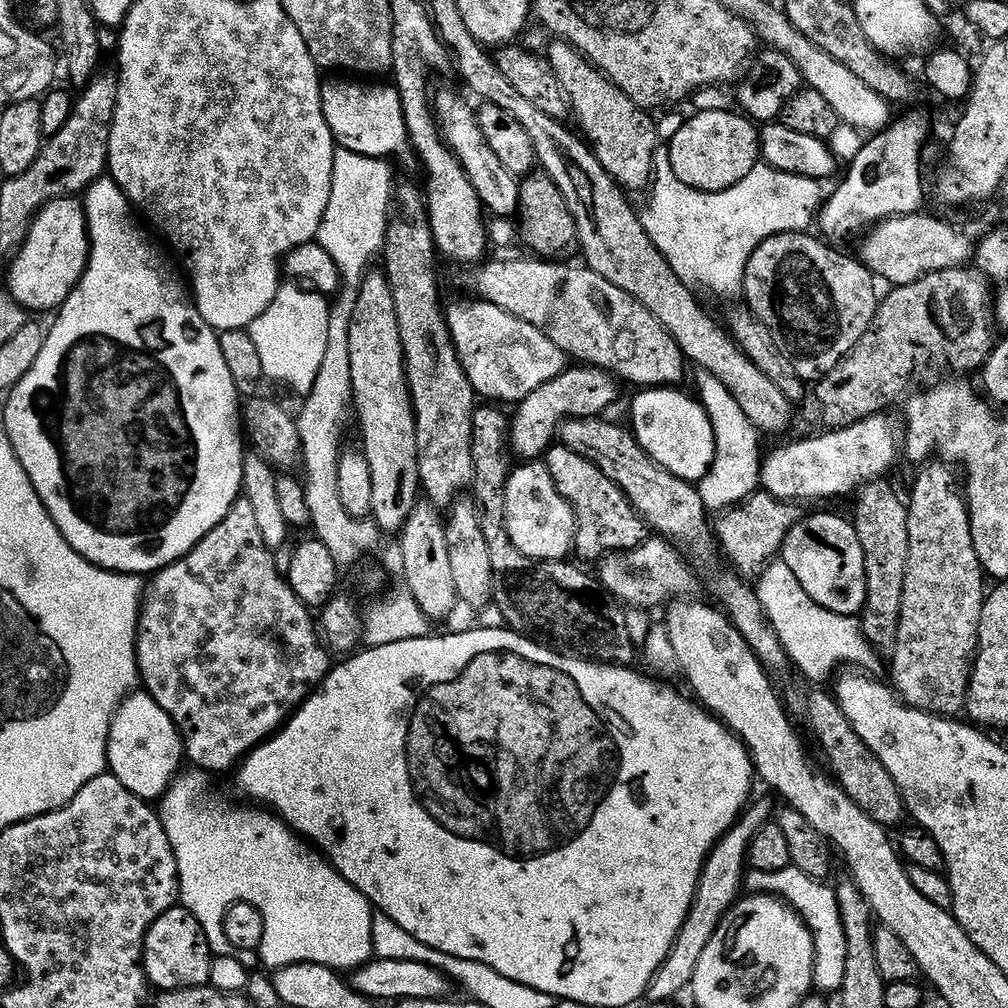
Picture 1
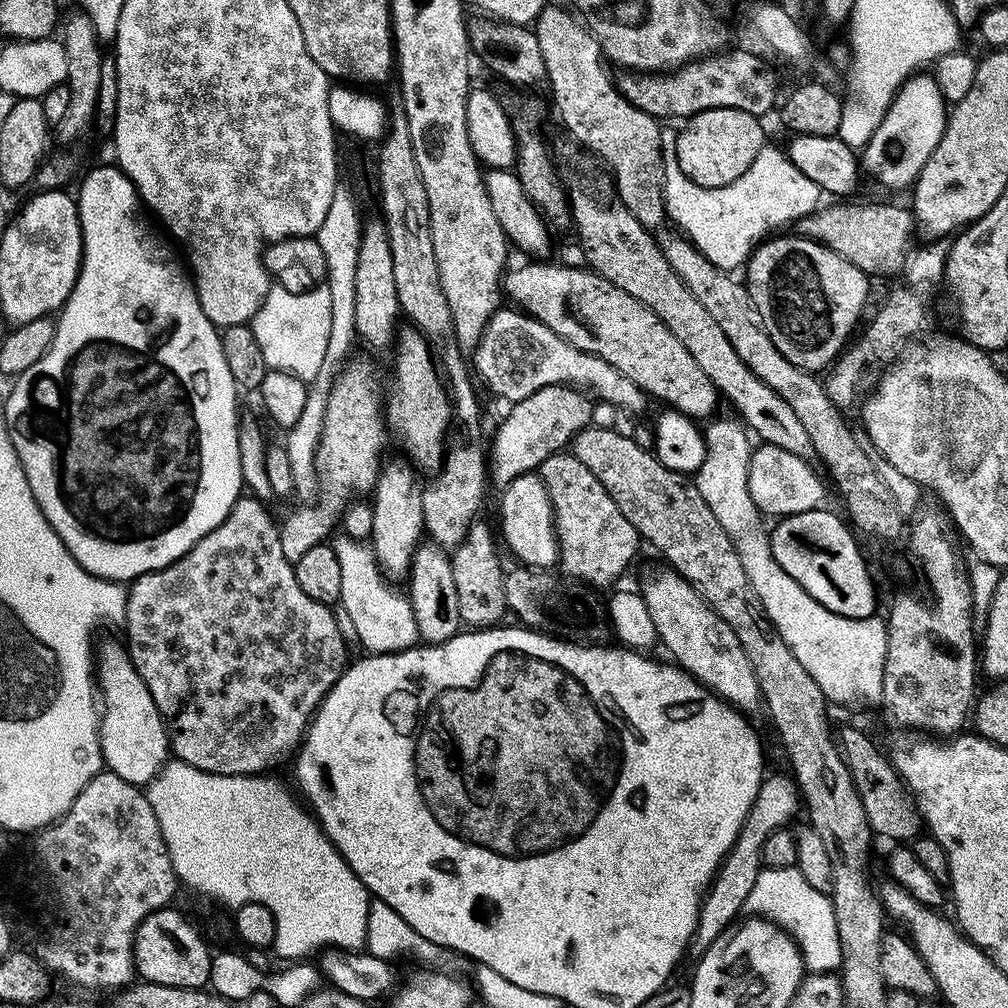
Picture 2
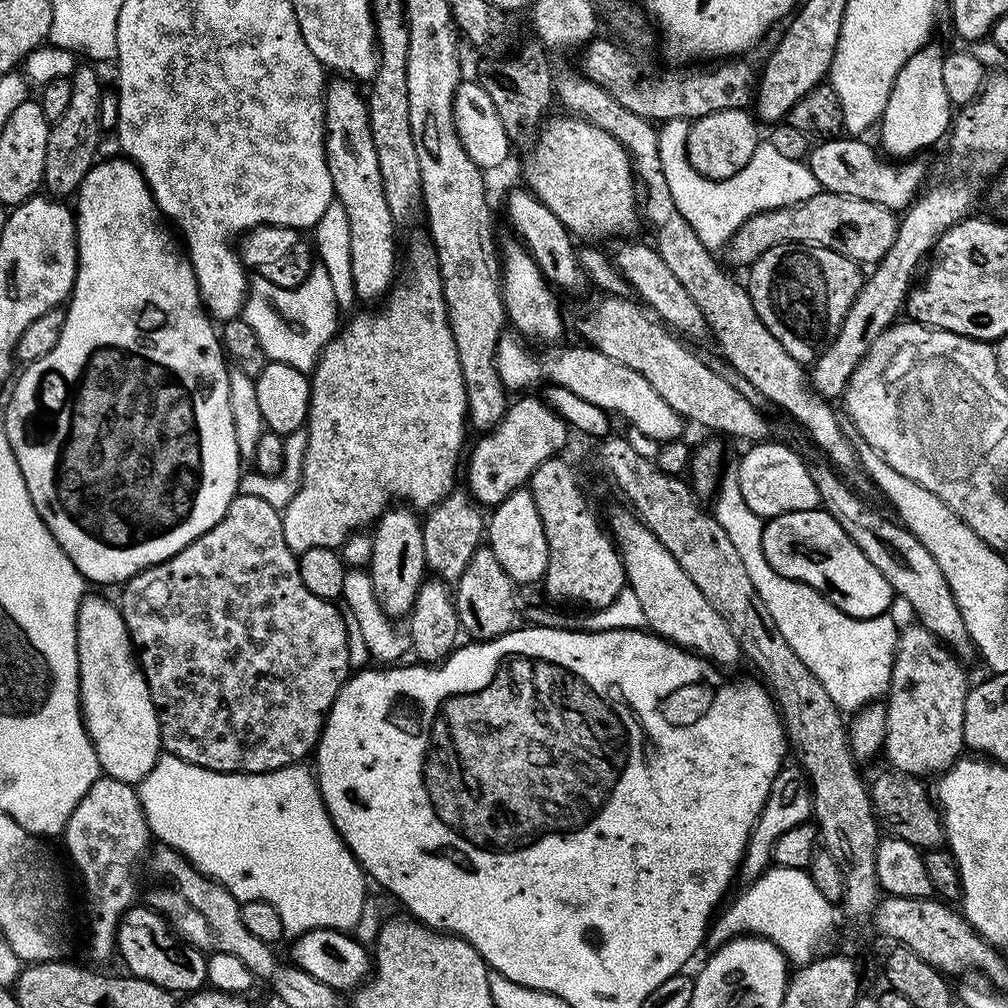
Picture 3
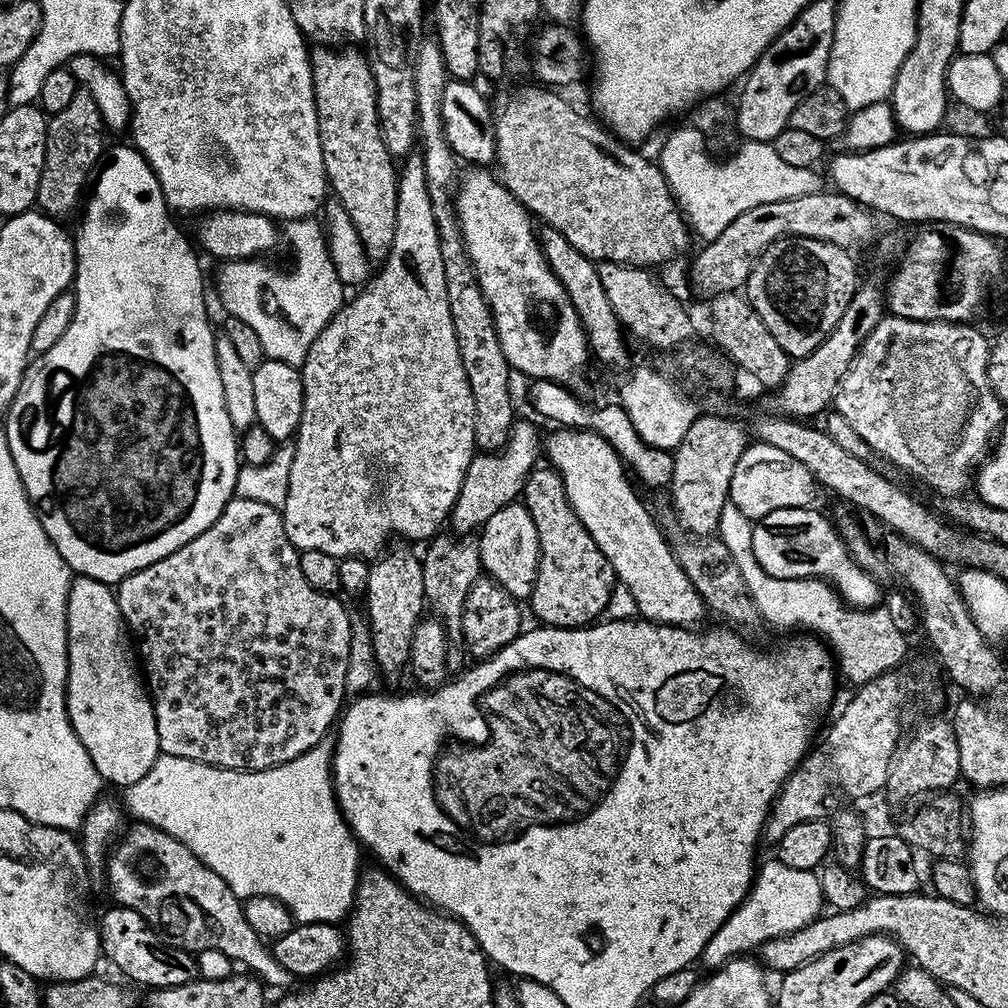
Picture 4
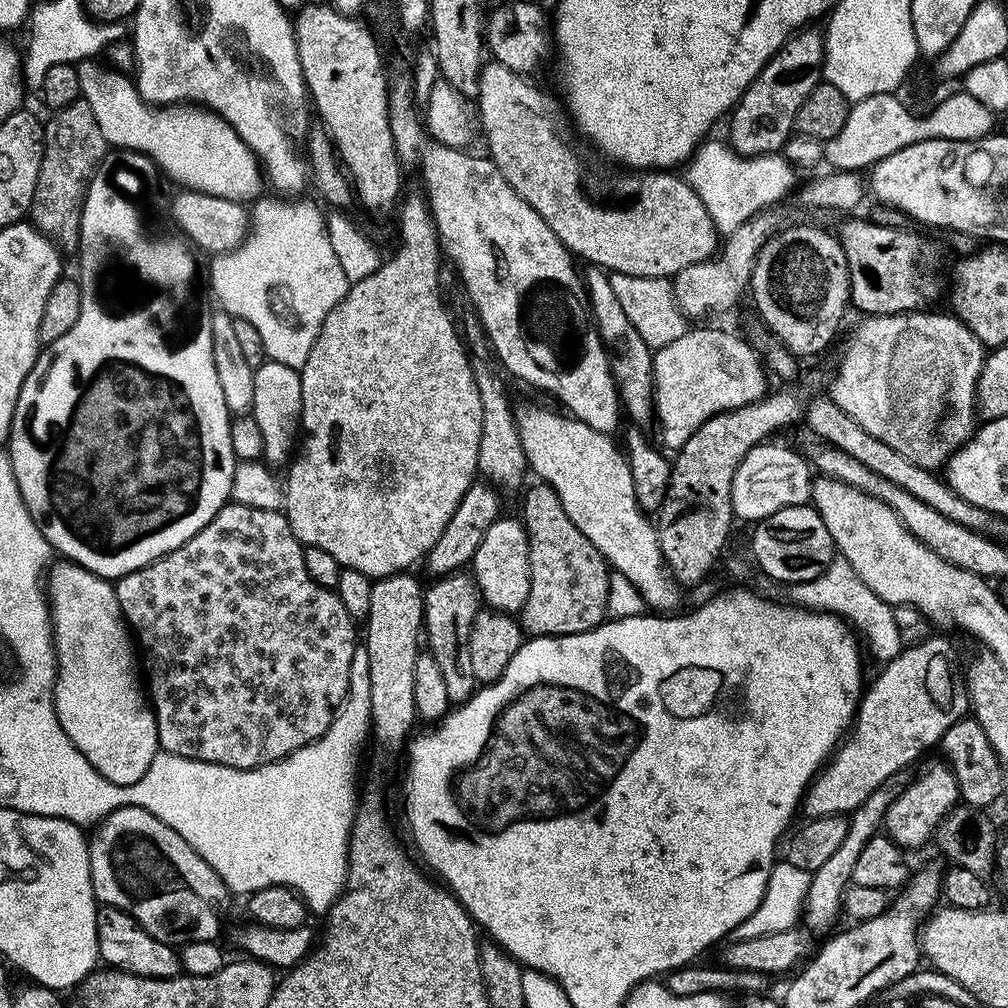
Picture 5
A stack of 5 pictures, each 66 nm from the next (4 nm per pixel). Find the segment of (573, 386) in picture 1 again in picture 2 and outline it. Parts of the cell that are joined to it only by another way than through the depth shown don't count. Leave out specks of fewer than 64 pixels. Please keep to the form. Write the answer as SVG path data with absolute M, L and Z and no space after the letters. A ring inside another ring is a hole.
M567 384L546 386L542 390L534 390L534 394L530 394L530 398L515 401L509 407L512 409L505 414L504 421L497 426L492 440L490 436L490 451L487 453L487 475L490 477L491 483L507 486L510 482L514 482L514 478L535 473L540 464L546 462L546 458L550 458L550 454L565 451L571 445L572 437L593 423L591 403L593 404L593 401L581 389Z

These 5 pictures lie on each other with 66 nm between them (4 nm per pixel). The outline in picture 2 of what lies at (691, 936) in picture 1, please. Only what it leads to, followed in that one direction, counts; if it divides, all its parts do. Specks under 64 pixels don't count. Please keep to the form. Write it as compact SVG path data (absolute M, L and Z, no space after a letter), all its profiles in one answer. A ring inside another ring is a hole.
M765 775L758 790L758 798L754 798L754 806L750 806L750 814L746 814L746 822L742 822L742 830L738 830L734 846L730 846L726 858L720 863L720 869L716 871L712 885L700 901L700 925L696 927L694 937L697 949L709 948L744 912L746 898L750 898L750 890L754 890L754 882L758 882L758 874L764 868L762 846L766 846L766 838L770 838L770 834L774 834L779 828L791 825L797 819L796 811L801 811L801 808L800 790L791 775Z

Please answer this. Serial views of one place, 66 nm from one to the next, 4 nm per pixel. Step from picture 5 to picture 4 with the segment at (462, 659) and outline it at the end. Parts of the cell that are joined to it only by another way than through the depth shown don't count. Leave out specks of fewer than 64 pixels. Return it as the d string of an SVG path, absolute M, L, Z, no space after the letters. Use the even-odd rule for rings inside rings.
M438 534L427 543L426 554L423 553L421 564L423 566L423 592L425 603L429 606L431 613L448 630L449 635L459 635L461 630L462 612L470 588L480 578L482 569L480 567L480 543L472 536L457 538L453 535Z

